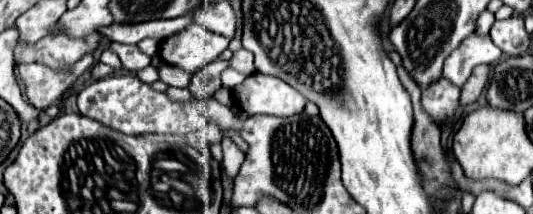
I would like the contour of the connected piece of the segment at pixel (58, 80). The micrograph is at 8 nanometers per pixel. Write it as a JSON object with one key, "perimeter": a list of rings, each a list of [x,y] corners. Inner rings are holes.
{"perimeter":[[[86,53],[82,59],[72,63],[66,69],[52,69],[44,63],[20,63],[16,71],[24,85],[24,95],[30,105],[38,111],[46,111],[50,105],[56,105],[62,95],[94,65],[94,53]]]}

